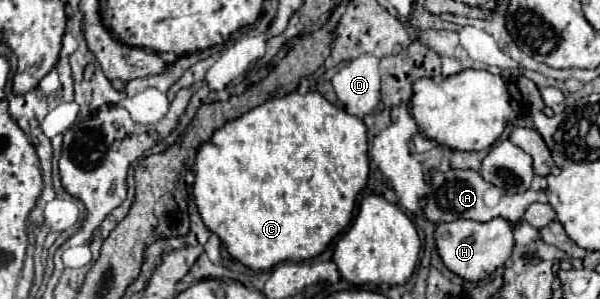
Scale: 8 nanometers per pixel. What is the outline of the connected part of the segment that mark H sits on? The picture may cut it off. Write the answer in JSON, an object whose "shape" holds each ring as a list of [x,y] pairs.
{"shape":[[[496,217],[488,223],[478,223],[470,219],[456,219],[450,223],[440,223],[436,225],[434,231],[436,239],[436,249],[444,261],[444,265],[460,275],[466,281],[482,281],[488,275],[492,275],[496,269],[504,267],[504,263],[510,259],[512,249],[514,249],[514,229],[508,219]]]}

